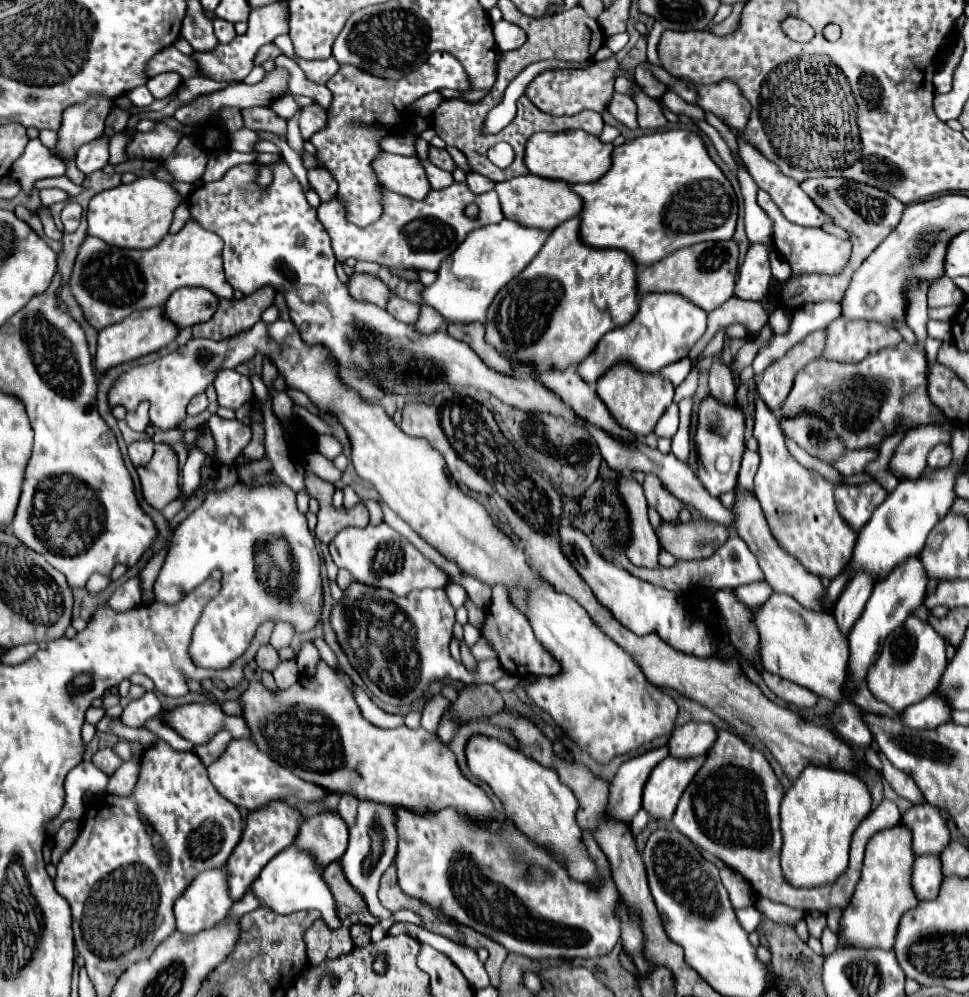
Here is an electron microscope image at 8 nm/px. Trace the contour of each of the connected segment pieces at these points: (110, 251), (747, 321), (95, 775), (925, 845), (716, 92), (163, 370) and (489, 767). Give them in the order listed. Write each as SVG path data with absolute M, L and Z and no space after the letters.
M192 218L180 232L168 234L150 250L124 250L88 236L70 278L72 294L96 330L112 326L136 310L162 306L174 290L184 286L202 286L222 298L232 298L232 286L222 270L222 242Z
M737 297L730 298L720 308L708 313L706 332L694 344L694 348L688 352L688 358L692 362L696 362L696 358L706 348L706 344L712 340L716 330L725 329L727 326L736 323L746 326L746 330L750 334L754 334L754 330L760 330L760 326L764 324L764 318L768 318L768 312L762 308L760 302L740 300Z
M90 760L80 762L76 768L70 770L66 776L66 804L62 808L62 816L58 814L48 824L48 836L54 836L60 824L68 818L82 818L84 816L84 794L86 792L104 792L104 786L108 784L108 776L98 770Z
M928 804L912 806L904 816L902 824L912 832L912 852L914 856L940 854L950 842L950 832L940 816L940 810Z
M718 82L712 86L698 86L700 102L704 110L716 114L732 128L744 128L750 116L750 102L740 94L734 82Z
M276 320L272 324L258 322L256 326L252 326L250 330L242 332L242 334L236 334L236 336L230 336L224 340L216 340L216 342L192 338L192 340L188 340L186 346L182 346L182 348L178 348L178 350L174 350L174 352L170 352L170 354L166 354L166 356L162 356L162 358L158 358L146 366L134 366L128 372L124 372L110 390L110 406L122 404L128 408L128 412L136 412L136 406L142 400L150 400L150 420L156 426L160 426L162 430L176 428L186 418L186 406L188 406L190 398L204 392L206 386L214 382L218 370L236 368L238 364L252 360L256 354L262 354L264 358L268 358L276 364L278 372L286 380L286 386L302 390L320 412L328 412L330 416L334 416L344 426L344 430L348 432L348 438L350 438L350 446L352 446L352 458L350 460L352 460L356 474L362 480L370 482L376 488L376 492L380 494L380 498L418 536L422 536L446 560L454 562L462 574L468 574L490 588L494 588L498 584L506 586L508 596L512 598L512 604L520 606L520 610L528 618L536 640L560 662L560 668L562 668L560 674L556 674L556 676L532 676L526 682L524 690L526 690L528 698L540 710L544 710L552 716L556 726L562 728L562 732L580 750L588 752L598 764L608 764L614 756L628 754L628 752L640 748L642 744L648 744L654 738L666 736L674 730L676 718L678 718L676 700L672 696L668 696L666 692L662 692L662 688L658 688L656 684L648 682L642 668L636 664L634 656L628 654L616 642L612 642L612 638L592 620L592 616L582 606L578 606L566 594L556 592L550 582L540 578L540 574L528 564L524 548L516 546L514 540L504 530L500 530L500 526L496 524L492 514L484 508L484 504L478 502L476 498L470 498L454 480L450 480L444 458L426 442L426 438L408 436L406 432L402 432L402 428L394 422L394 418L380 404L366 402L356 390L352 390L348 384L344 384L340 374L336 372L338 364L336 364L334 354L324 346L308 346L300 338L296 326L292 326L290 320L288 322Z
M486 734L470 736L470 740L466 742L466 760L470 772L494 790L494 794L504 804L506 816L516 822L522 832L526 832L534 842L544 844L544 848L552 850L552 854L556 854L556 858L566 864L570 876L584 882L596 882L596 864L582 844L582 830L576 824L574 816L578 802L572 790L568 790L568 786L560 782L554 768L546 768L540 762L528 758L518 746L510 746Z

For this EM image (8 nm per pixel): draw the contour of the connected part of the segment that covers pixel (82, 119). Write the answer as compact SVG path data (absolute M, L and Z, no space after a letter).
M88 98L88 102L64 110L62 126L58 130L58 142L50 152L66 164L66 176L72 182L82 184L84 180L84 174L76 166L78 148L104 132L104 120L112 108L114 100Z

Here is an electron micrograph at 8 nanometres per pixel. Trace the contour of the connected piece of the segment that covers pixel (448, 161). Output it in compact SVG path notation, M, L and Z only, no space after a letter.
M430 146L430 148L428 148L428 160L430 160L432 164L436 164L438 168L448 170L448 172L454 170L454 160L452 160L452 156L450 156L444 148L434 148L434 146Z

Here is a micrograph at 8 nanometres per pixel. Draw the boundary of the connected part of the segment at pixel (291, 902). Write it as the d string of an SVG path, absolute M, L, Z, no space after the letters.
M294 844L276 854L260 872L260 876L252 882L250 892L272 912L276 914L294 914L298 910L320 910L328 928L338 926L334 898L328 886L322 880L322 868L318 868L312 858L300 850L294 850Z

